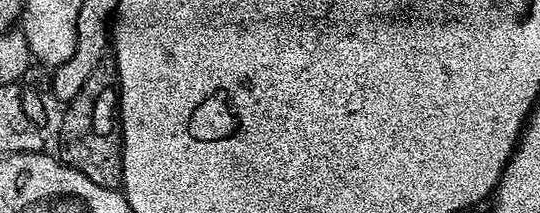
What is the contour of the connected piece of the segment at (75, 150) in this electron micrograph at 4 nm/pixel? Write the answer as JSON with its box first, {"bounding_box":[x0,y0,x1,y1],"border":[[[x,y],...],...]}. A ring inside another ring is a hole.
{"bounding_box":[61,60,122,189],"border":[[[113,60],[101,61],[88,75],[84,87],[80,87],[80,95],[65,106],[66,114],[62,117],[62,153],[61,160],[71,165],[80,175],[88,175],[92,183],[100,183],[100,187],[118,189],[122,184],[122,122],[118,104],[118,67]]]}

